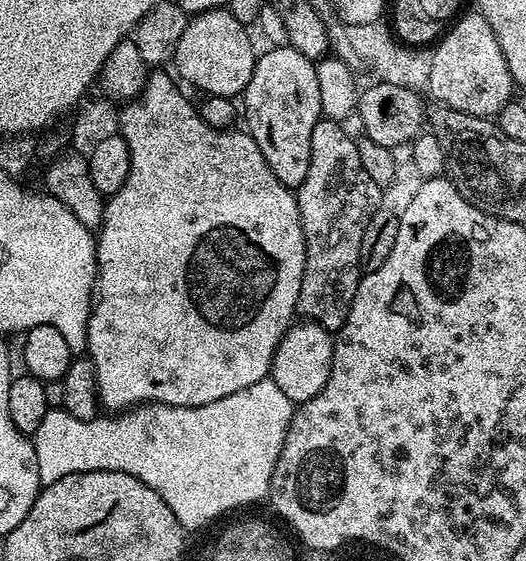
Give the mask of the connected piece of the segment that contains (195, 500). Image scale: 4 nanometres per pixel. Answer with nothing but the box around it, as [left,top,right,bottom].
[32,376,295,532]

